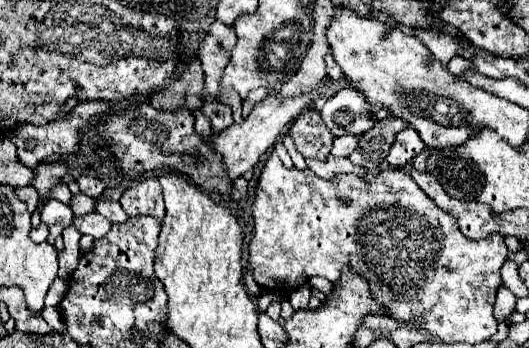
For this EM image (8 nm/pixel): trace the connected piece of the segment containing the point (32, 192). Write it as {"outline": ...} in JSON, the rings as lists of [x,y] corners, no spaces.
{"outline":[[[24,186],[24,188],[16,188],[16,194],[20,196],[20,200],[26,202],[28,212],[32,214],[38,204],[38,198],[40,198],[38,190],[34,186]]]}

